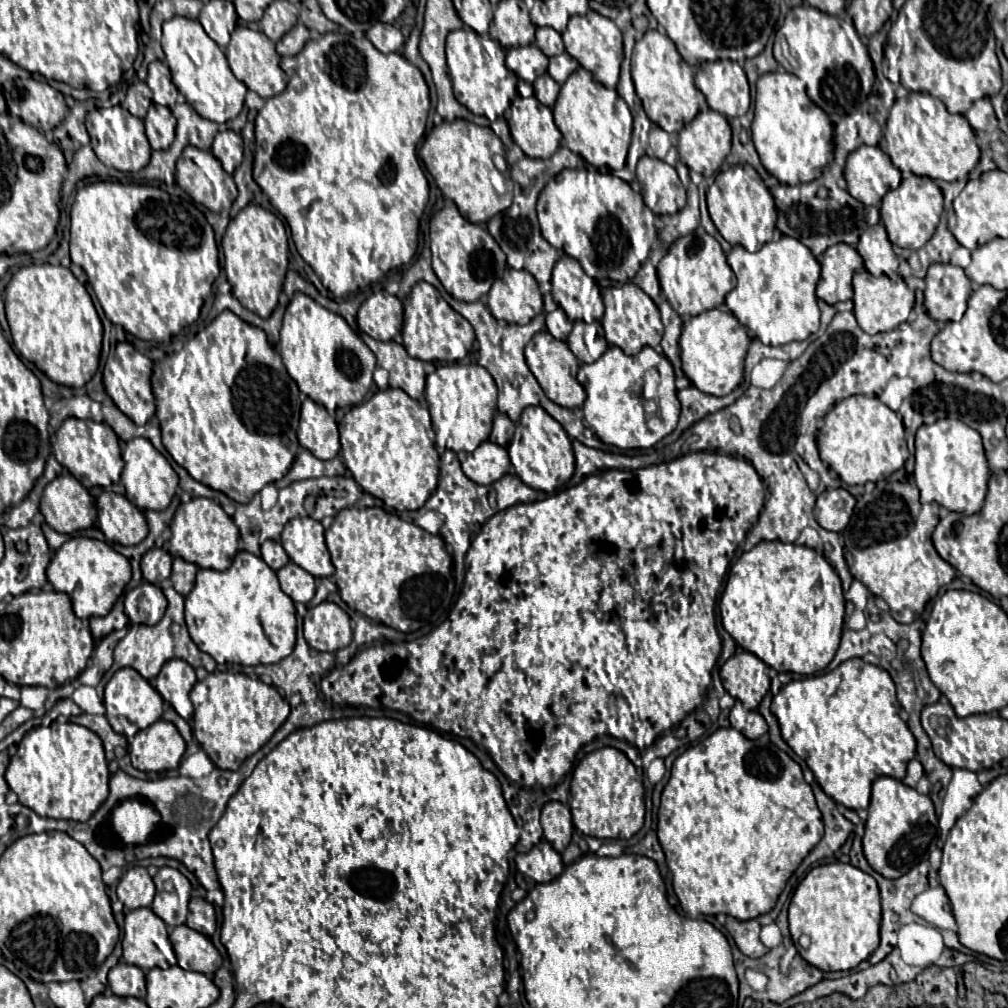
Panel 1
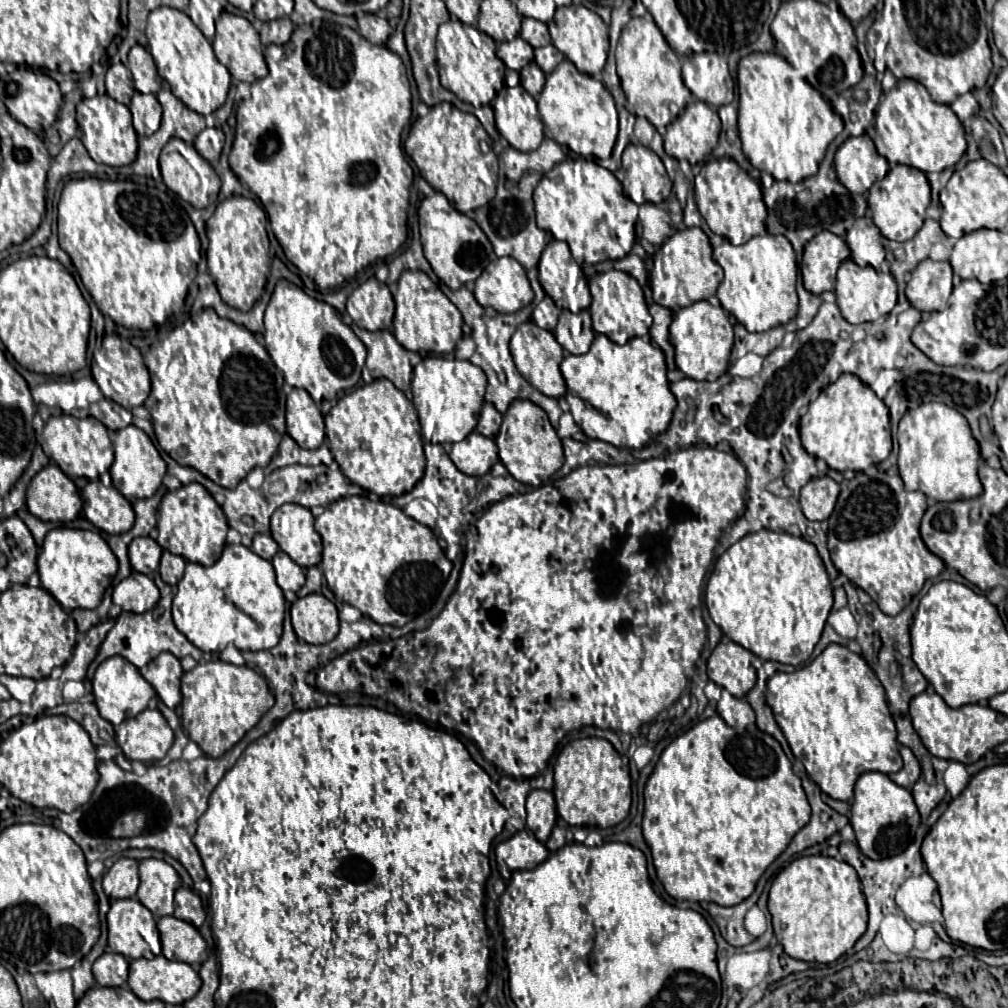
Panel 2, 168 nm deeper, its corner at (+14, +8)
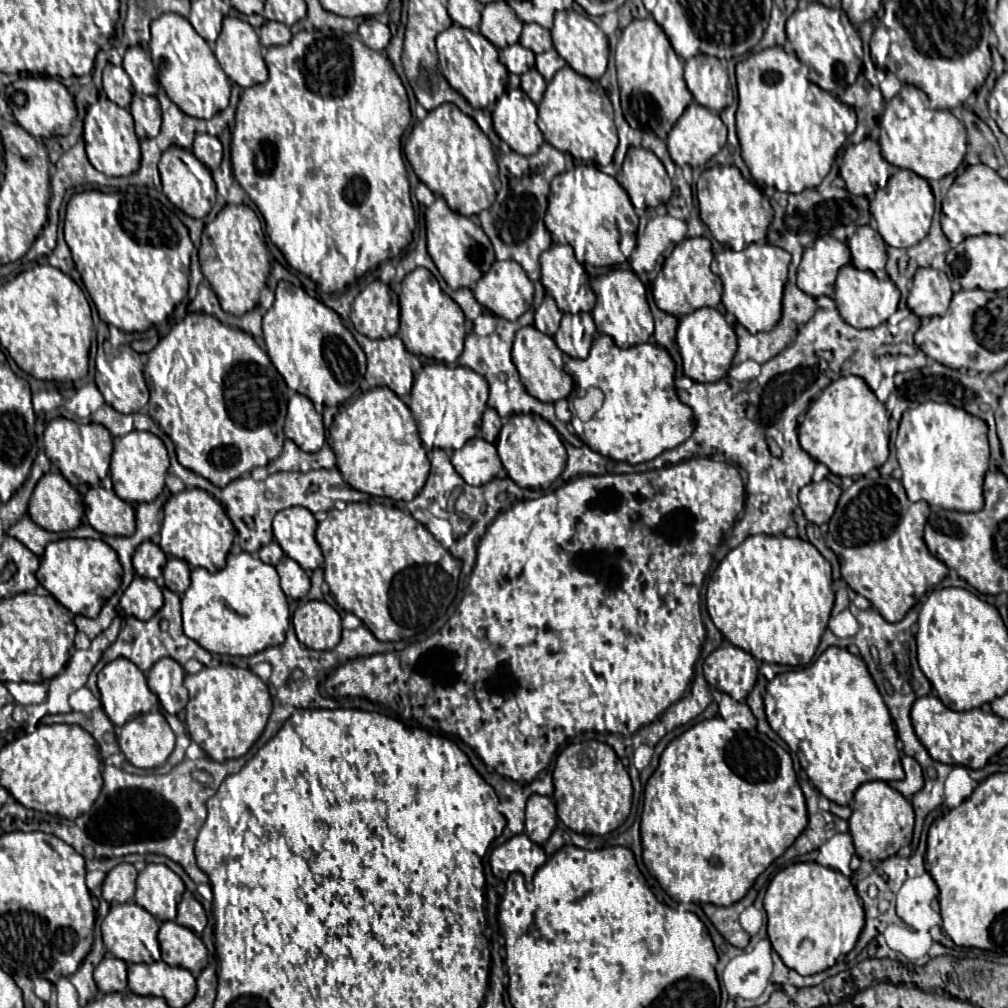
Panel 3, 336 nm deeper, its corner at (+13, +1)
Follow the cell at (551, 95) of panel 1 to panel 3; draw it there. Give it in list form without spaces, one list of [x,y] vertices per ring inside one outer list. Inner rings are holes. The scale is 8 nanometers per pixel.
[[[530,68],[528,72],[522,74],[522,90],[530,96],[530,100],[534,100],[534,104],[542,100],[544,90],[546,90],[546,80],[540,76],[536,68]]]

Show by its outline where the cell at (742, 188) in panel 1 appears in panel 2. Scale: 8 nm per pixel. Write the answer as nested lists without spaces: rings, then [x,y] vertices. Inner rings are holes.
[[[709,159],[694,179],[694,192],[699,213],[707,221],[709,229],[733,245],[743,245],[751,237],[765,233],[767,207],[760,184],[751,179],[733,159]]]

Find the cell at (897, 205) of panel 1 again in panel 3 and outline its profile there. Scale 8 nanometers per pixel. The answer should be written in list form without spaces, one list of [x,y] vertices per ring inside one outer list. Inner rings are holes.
[[[898,170],[886,188],[880,188],[870,202],[872,218],[884,242],[894,248],[910,248],[918,244],[930,230],[930,220],[934,214],[934,196],[930,184],[910,170]]]

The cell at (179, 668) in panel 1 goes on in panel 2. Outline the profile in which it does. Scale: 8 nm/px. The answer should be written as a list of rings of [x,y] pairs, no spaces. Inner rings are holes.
[[[161,653],[141,669],[141,675],[151,683],[159,699],[169,709],[175,709],[181,703],[183,695],[181,695],[179,683],[181,683],[183,669],[177,657],[173,657],[171,653]]]

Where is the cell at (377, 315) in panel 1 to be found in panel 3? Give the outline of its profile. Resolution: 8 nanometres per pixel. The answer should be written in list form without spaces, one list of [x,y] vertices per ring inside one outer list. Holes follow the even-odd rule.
[[[380,280],[368,284],[352,302],[350,320],[368,338],[394,336],[399,329],[399,318],[398,299],[388,284]]]

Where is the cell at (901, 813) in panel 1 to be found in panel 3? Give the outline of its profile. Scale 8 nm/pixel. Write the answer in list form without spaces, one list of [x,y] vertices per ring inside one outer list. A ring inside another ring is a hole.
[[[866,782],[854,794],[852,816],[848,820],[850,834],[854,840],[856,854],[870,862],[870,860],[884,860],[888,856],[898,854],[898,850],[912,842],[914,832],[914,808],[912,804],[886,782]]]

